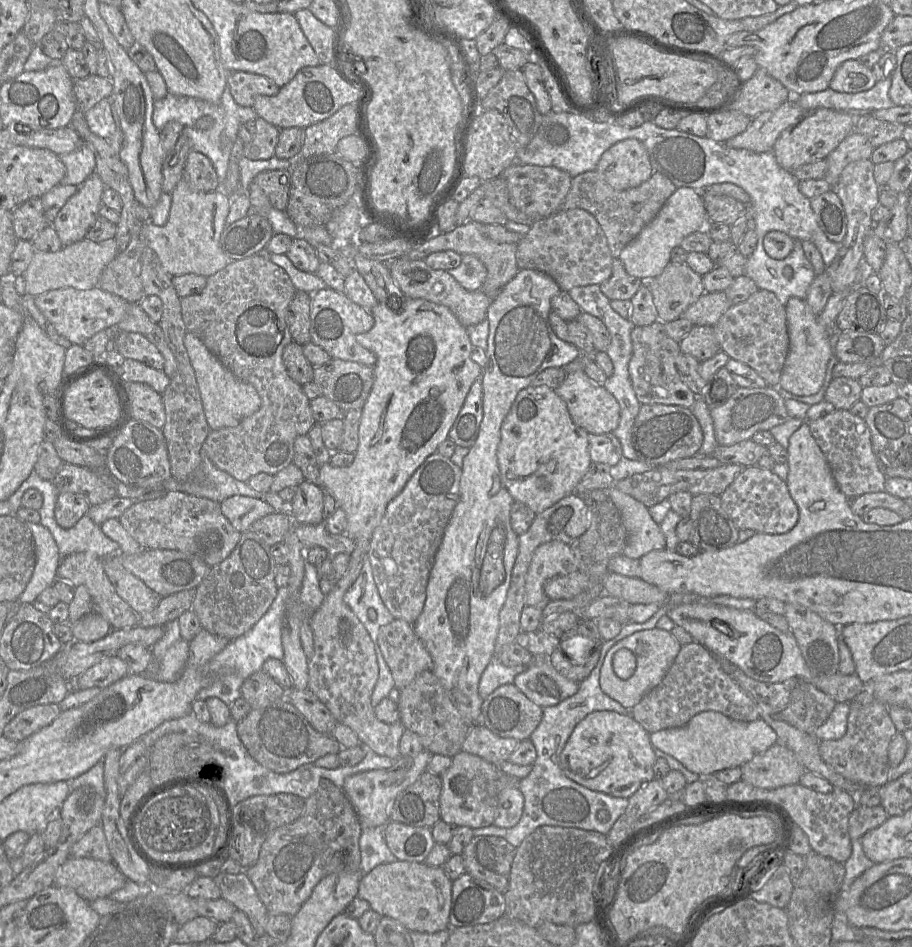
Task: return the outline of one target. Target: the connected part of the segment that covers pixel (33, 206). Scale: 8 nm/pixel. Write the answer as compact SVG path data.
M31 198L12 210L12 222L18 240L33 239L50 225L43 211L40 198Z

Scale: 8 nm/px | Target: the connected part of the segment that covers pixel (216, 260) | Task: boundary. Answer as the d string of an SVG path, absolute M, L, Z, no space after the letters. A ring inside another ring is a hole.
M181 178L171 192L172 203L168 221L164 226L156 226L151 221L138 222L141 224L141 233L149 247L157 254L163 268L172 276L196 274L209 277L225 268L231 261L220 247L220 237L226 226L229 213L231 196L221 189L211 192L200 192L190 188L188 183Z

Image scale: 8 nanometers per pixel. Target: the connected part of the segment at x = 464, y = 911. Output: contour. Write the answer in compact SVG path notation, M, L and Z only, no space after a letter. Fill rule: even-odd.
M464 873L452 882L450 928L490 923L504 913L504 895L489 883Z

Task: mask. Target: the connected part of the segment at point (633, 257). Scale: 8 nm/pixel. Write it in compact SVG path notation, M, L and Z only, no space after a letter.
M679 187L666 200L653 220L622 249L618 259L629 275L648 282L650 279L659 276L670 263L671 251L680 246L687 235L704 229L707 222L709 221L702 193L693 188Z

